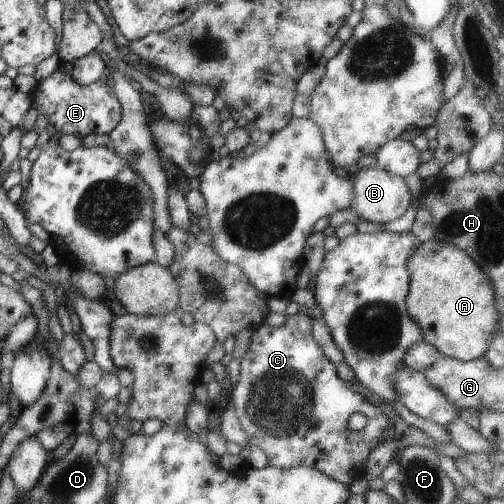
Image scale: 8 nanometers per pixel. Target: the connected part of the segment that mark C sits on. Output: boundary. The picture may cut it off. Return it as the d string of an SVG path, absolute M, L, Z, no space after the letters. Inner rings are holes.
M306 309L286 316L282 326L270 326L264 322L254 330L248 351L240 359L238 383L226 393L232 395L241 427L249 438L248 445L260 448L266 454L268 464L285 469L295 466L315 468L348 486L364 475L364 463L378 442L393 438L393 422L374 403L354 391L348 381L338 376L334 364L312 337L313 319ZM355 412L368 418L366 426L359 431L347 428L348 418Z

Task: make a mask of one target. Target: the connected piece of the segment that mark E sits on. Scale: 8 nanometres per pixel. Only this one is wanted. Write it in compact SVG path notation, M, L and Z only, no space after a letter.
M59 67L54 73L50 74L42 81L37 81L37 85L33 91L29 93L31 98L31 107L38 110L38 114L46 116L48 122L54 126L54 128L61 132L61 134L74 134L78 138L83 139L88 134L109 134L112 132L121 119L121 104L113 93L113 89L106 80L106 77L97 80L89 85L81 85L77 83L70 71L66 71L65 68Z

